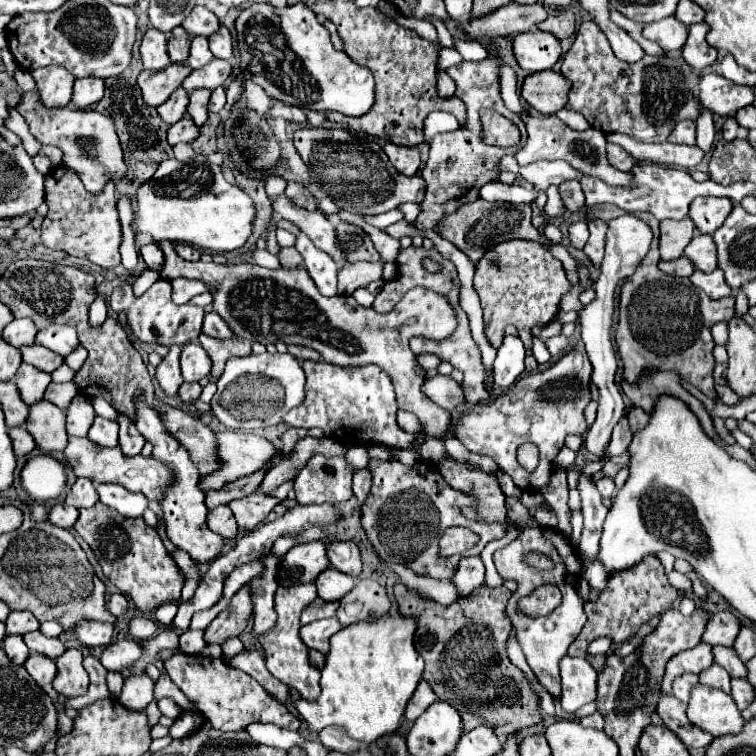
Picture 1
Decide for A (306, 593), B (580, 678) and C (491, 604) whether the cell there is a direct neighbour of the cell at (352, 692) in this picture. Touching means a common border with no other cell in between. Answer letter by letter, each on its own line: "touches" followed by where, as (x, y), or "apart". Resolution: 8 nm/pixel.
A: touches (319, 687)
B: apart
C: touches (414, 642)

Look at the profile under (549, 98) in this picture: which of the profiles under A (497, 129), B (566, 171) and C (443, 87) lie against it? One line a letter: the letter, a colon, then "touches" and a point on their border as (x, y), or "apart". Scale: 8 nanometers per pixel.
A: apart
B: apart
C: apart

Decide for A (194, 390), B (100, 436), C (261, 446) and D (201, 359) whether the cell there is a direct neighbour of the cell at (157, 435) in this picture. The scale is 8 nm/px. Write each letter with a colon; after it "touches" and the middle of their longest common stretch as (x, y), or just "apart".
A: apart
B: apart
C: touches (200, 486)
D: apart

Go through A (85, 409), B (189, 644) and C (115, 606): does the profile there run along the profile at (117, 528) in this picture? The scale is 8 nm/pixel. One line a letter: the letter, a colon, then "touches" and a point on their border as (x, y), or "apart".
A: apart
B: apart
C: touches (124, 594)

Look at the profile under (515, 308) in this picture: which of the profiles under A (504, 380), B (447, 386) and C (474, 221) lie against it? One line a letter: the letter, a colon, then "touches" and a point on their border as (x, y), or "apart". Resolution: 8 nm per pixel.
A: touches (522, 342)
B: apart
C: touches (509, 240)

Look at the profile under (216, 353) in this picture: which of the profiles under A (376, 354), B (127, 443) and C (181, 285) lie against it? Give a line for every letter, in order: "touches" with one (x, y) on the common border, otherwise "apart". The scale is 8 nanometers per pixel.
A: touches (243, 338)
B: apart
C: apart

